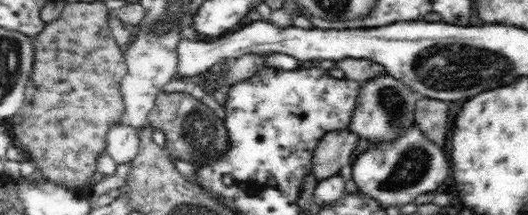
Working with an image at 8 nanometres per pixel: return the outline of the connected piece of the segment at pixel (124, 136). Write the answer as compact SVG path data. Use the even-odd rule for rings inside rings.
M116 124L108 132L105 151L116 164L130 163L139 151L139 130L126 124Z

